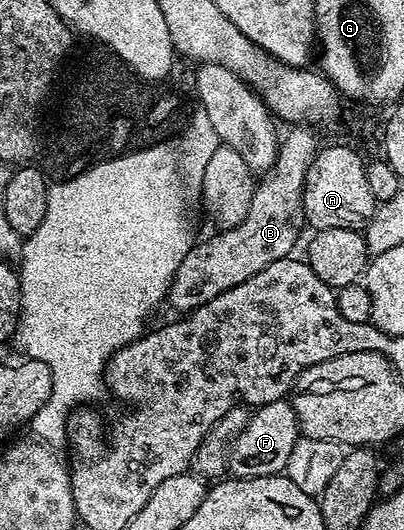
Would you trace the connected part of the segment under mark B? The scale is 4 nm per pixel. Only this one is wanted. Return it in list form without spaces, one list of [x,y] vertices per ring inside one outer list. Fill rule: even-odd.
[[[295,125],[290,128],[288,135],[282,136],[279,153],[270,171],[266,172],[258,180],[255,192],[253,193],[253,205],[249,205],[249,213],[245,213],[245,221],[241,225],[224,230],[222,233],[215,233],[212,239],[204,243],[196,242],[187,256],[177,265],[177,273],[171,282],[171,288],[167,291],[166,302],[171,303],[175,313],[186,313],[213,301],[221,293],[241,285],[253,273],[261,273],[265,265],[273,265],[273,261],[281,261],[292,254],[291,251],[299,243],[299,234],[305,231],[305,220],[303,217],[303,178],[309,169],[311,160],[315,158],[315,152],[319,150],[320,140],[315,140],[315,135],[310,126]]]

